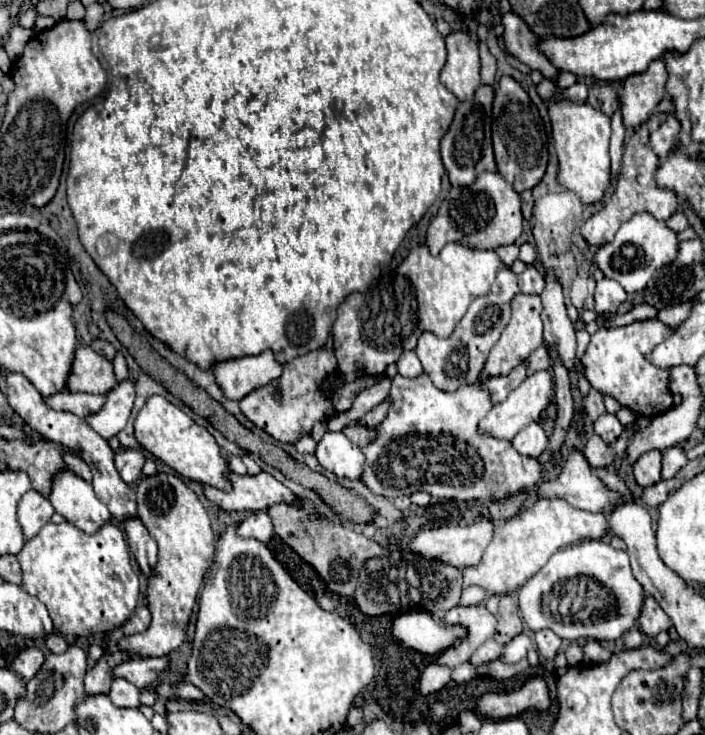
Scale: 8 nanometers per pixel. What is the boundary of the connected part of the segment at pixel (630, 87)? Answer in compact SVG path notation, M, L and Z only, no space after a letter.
M653 60L643 74L633 74L621 88L621 112L627 128L637 128L653 114L665 96L667 68L663 60Z

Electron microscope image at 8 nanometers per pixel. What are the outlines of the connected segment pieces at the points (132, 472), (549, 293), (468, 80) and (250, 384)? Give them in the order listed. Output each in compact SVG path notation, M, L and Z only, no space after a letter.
M121 450L115 454L115 468L123 478L123 482L127 482L129 486L141 476L143 462L145 462L145 456L137 450Z
M545 270L545 290L541 294L543 300L543 324L545 324L545 342L557 350L563 366L573 372L575 370L575 326L571 324L565 302L563 302L563 288L557 276L551 270Z
M451 32L447 38L447 64L441 70L441 82L459 100L471 100L479 88L479 46L467 32Z
M271 350L259 356L245 356L213 366L213 376L229 400L241 400L249 392L279 378L283 366L275 360Z

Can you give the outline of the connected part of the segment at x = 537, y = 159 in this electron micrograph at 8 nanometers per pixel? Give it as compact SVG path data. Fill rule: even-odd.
M503 76L495 88L493 150L495 150L495 162L499 174L513 184L515 192L531 190L541 182L549 158L543 120L531 98L527 96L527 92L511 76Z

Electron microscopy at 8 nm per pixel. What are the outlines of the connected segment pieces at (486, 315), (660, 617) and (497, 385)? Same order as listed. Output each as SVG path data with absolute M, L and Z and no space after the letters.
M501 268L491 286L491 292L487 296L481 296L471 302L467 314L461 318L461 322L457 324L457 328L453 330L453 334L449 338L441 340L429 332L423 332L419 336L419 344L417 344L415 352L423 364L425 374L429 374L429 378L433 380L433 384L437 388L441 388L445 392L455 392L459 386L471 384L479 378L483 364L489 356L489 350L495 346L503 328L507 326L509 304L511 304L513 296L517 296L517 294L519 294L517 276L511 270Z
M647 596L641 616L639 616L639 626L647 636L657 636L661 630L669 630L671 628L671 618L661 610L661 606Z
M523 360L519 366L515 366L509 374L505 376L495 376L495 378L485 378L485 386L491 390L493 404L503 402L511 390L515 390L523 380L527 378L527 360Z

